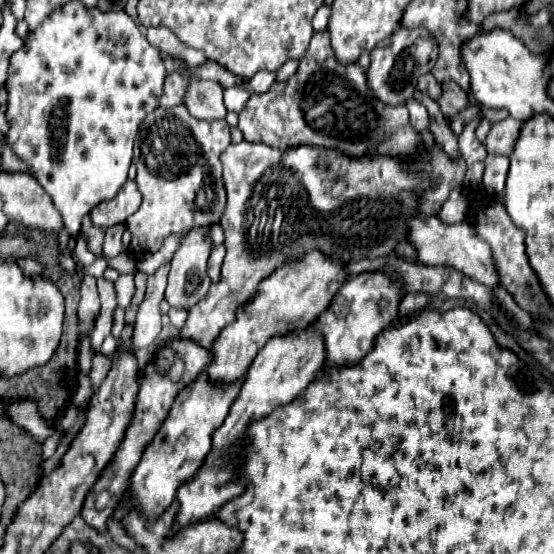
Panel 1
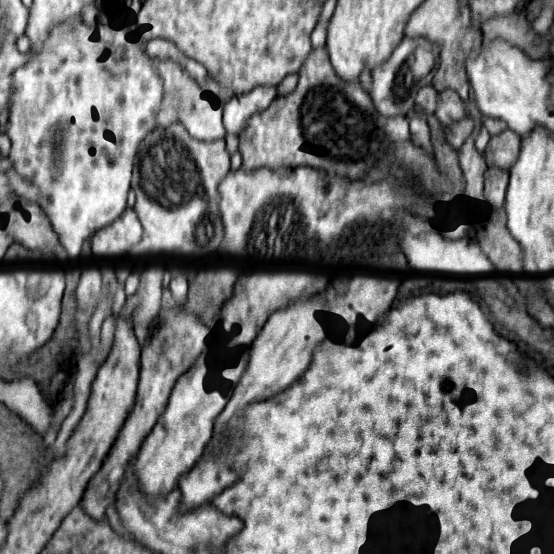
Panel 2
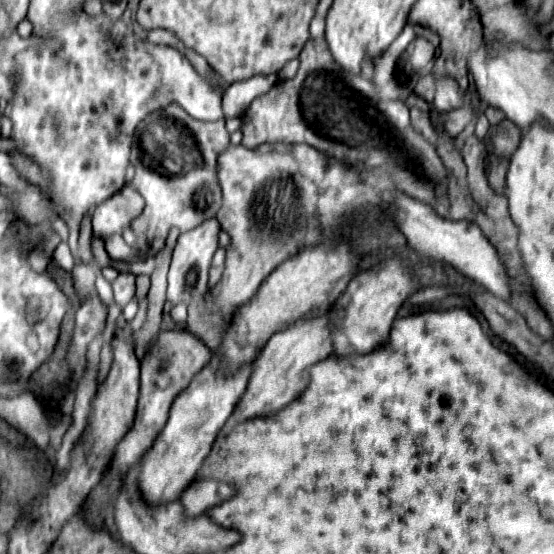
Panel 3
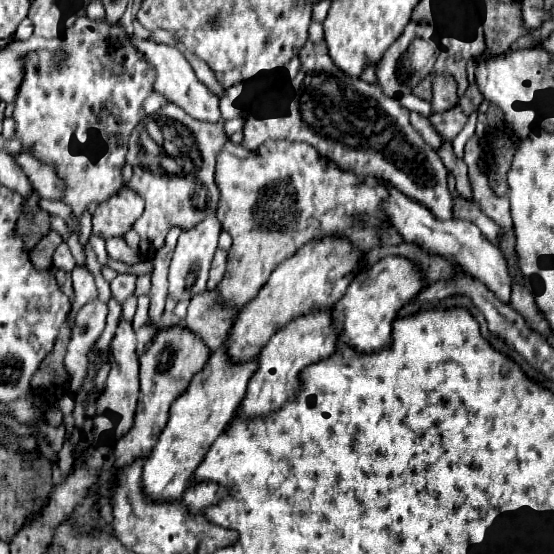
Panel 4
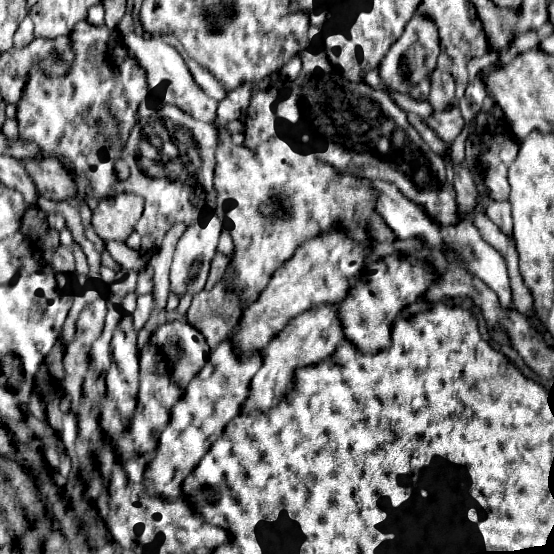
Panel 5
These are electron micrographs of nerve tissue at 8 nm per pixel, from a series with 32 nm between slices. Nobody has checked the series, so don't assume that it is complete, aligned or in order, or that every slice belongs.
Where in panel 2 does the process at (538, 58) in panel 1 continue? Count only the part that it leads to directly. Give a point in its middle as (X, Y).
(506, 85)

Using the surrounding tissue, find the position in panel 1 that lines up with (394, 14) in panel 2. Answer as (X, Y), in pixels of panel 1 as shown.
(394, 3)

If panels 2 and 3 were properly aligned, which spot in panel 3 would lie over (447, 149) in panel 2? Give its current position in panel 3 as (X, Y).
(447, 136)

